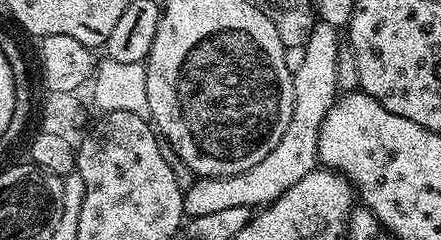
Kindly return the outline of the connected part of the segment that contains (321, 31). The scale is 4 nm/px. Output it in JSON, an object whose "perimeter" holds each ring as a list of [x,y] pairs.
{"perimeter":[[[314,22],[311,35],[302,48],[301,61],[293,71],[292,121],[283,139],[255,167],[229,177],[197,177],[190,189],[184,190],[185,211],[190,218],[212,215],[225,208],[247,206],[252,209],[267,207],[310,173],[318,164],[318,135],[327,111],[338,96],[336,61],[341,46],[338,28],[327,22]]]}

